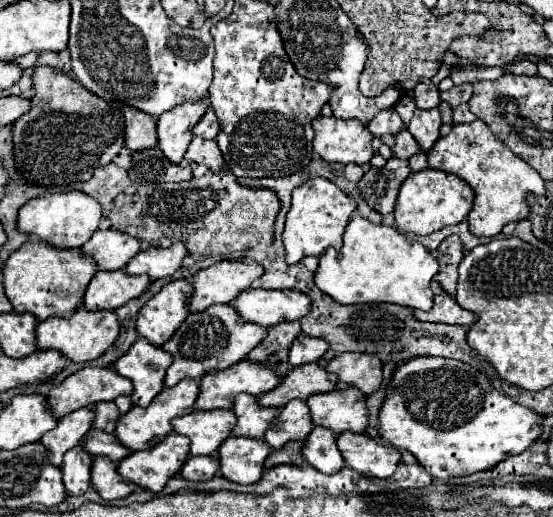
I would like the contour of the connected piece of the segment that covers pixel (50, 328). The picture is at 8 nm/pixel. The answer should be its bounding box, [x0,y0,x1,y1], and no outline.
[36,307,120,363]

